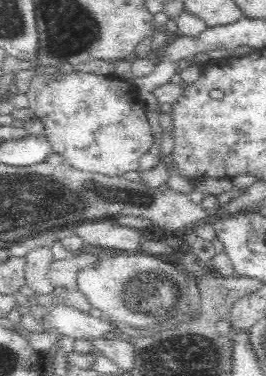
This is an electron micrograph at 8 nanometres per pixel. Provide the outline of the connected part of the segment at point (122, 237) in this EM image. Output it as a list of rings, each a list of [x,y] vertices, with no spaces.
[[[116,221],[81,222],[71,227],[84,245],[100,246],[109,252],[134,253],[140,247],[141,234],[136,228],[120,225]]]

